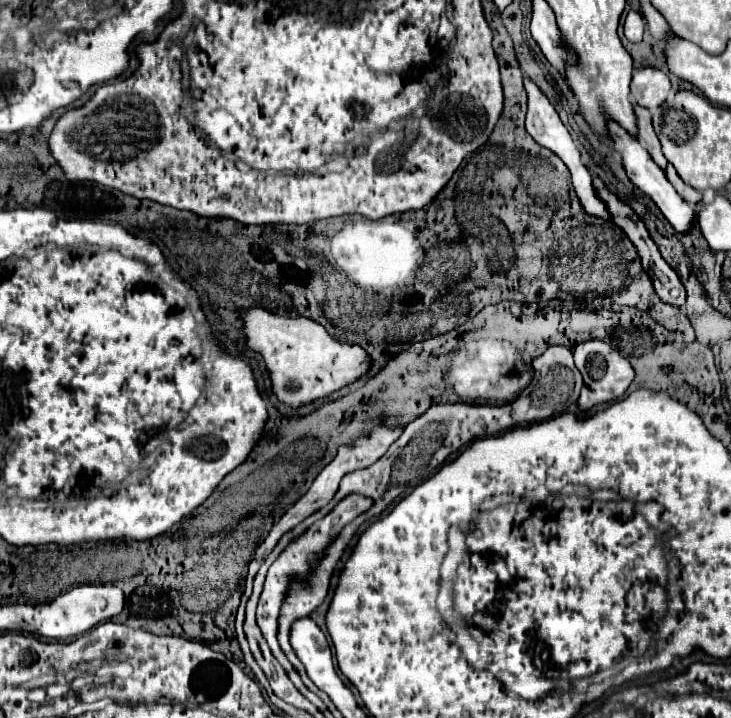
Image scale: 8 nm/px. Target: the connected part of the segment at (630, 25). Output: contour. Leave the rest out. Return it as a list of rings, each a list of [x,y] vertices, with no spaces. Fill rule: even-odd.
[[[630,10],[626,20],[624,20],[624,36],[630,42],[642,42],[642,34],[644,34],[644,24],[642,24],[642,14]]]

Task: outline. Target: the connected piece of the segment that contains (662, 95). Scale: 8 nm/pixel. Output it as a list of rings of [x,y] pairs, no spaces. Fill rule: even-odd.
[[[642,68],[632,80],[632,100],[648,110],[658,108],[670,94],[670,80],[656,68]]]

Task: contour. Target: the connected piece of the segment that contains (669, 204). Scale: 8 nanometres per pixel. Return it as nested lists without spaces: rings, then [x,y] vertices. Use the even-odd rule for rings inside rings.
[[[608,124],[610,128],[610,136],[614,140],[614,150],[620,152],[622,156],[622,162],[624,162],[624,170],[628,174],[628,178],[632,180],[632,184],[642,190],[646,196],[650,196],[654,200],[654,204],[660,208],[660,212],[666,216],[666,220],[672,224],[672,228],[678,232],[678,234],[686,234],[694,228],[694,208],[690,204],[686,204],[678,194],[676,190],[672,188],[672,184],[666,180],[666,174],[658,168],[658,164],[654,164],[654,160],[650,158],[650,154],[642,148],[642,144],[638,140],[634,140],[624,128],[620,128],[618,124]]]

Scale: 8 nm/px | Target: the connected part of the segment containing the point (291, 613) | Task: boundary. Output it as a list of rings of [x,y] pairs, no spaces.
[[[374,502],[374,506],[366,512],[366,514],[362,514],[362,516],[358,516],[352,524],[348,524],[342,532],[340,532],[340,536],[336,538],[336,542],[324,552],[324,558],[320,560],[320,564],[316,566],[316,570],[314,570],[314,580],[312,580],[312,584],[308,584],[308,586],[302,586],[302,584],[298,584],[298,586],[294,586],[292,590],[290,590],[290,594],[288,594],[288,598],[286,598],[286,602],[284,602],[284,606],[282,606],[282,614],[280,614],[280,620],[278,620],[278,642],[280,642],[280,646],[282,646],[282,650],[284,650],[284,654],[288,656],[288,660],[292,662],[292,666],[298,670],[298,674],[300,674],[300,678],[302,680],[306,680],[308,676],[306,676],[306,672],[304,672],[304,666],[300,664],[300,660],[298,660],[298,656],[296,656],[296,652],[292,652],[292,646],[290,646],[290,640],[288,640],[288,632],[290,632],[290,624],[292,624],[292,620],[298,620],[300,616],[310,616],[322,602],[324,602],[324,598],[326,598],[326,594],[328,594],[328,588],[330,588],[330,578],[332,578],[332,574],[334,574],[334,568],[336,568],[336,564],[338,564],[338,560],[342,558],[342,554],[344,554],[344,550],[346,550],[346,546],[348,546],[348,542],[352,540],[352,536],[356,534],[356,530],[364,524],[364,522],[368,522],[372,516],[380,516],[382,512],[384,512],[386,508],[378,508],[376,506],[376,502]]]

